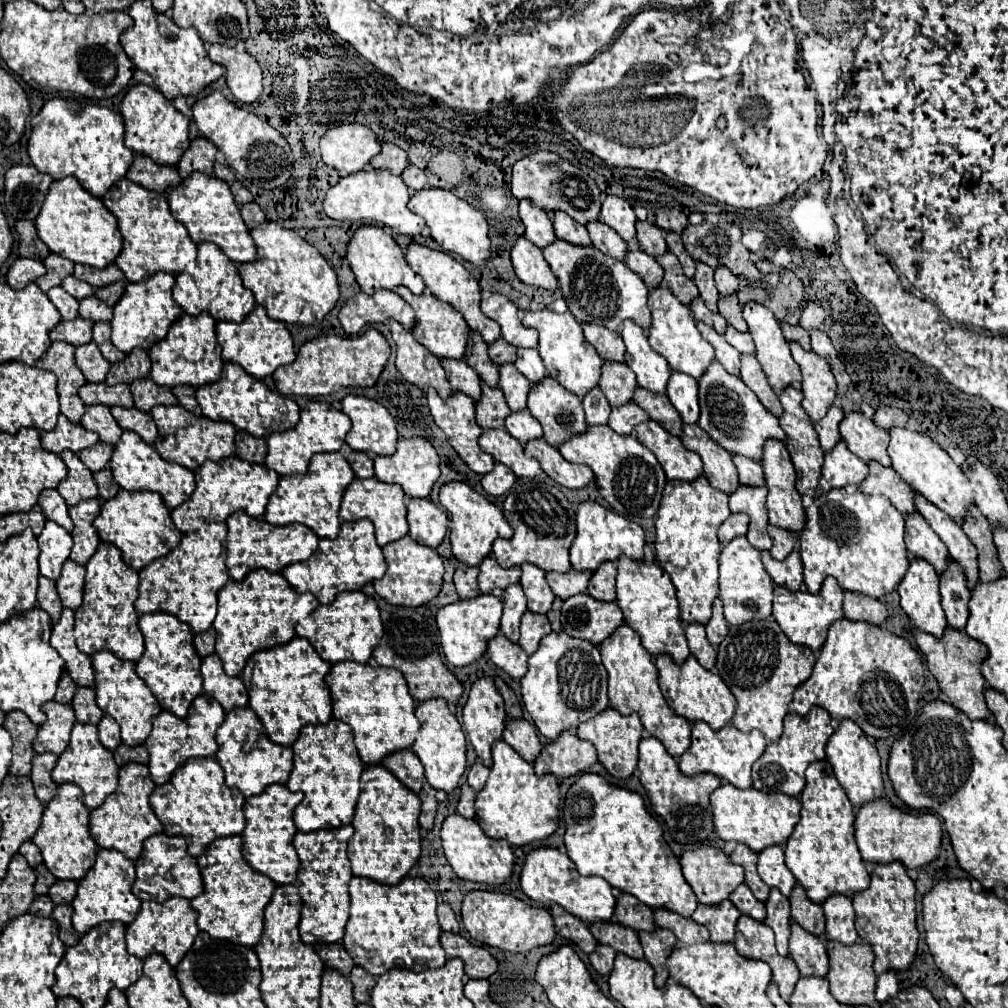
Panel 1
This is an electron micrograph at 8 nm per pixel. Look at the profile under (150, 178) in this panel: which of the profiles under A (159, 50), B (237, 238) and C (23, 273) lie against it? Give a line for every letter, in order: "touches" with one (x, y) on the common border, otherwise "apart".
A: apart
B: touches (173, 186)
C: apart

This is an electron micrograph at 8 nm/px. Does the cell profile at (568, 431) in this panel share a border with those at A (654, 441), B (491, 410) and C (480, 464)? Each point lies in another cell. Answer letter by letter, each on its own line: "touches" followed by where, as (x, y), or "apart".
A: apart
B: apart
C: apart

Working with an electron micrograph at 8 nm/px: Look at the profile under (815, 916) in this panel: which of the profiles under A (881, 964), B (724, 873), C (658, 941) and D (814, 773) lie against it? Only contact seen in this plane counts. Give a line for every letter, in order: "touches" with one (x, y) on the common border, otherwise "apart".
A: apart
B: apart
C: apart
D: touches (807, 895)

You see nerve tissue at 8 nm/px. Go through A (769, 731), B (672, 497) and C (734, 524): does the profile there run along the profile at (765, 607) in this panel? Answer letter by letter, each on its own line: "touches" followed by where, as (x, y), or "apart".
A: touches (749, 621)
B: touches (718, 572)
C: touches (733, 538)

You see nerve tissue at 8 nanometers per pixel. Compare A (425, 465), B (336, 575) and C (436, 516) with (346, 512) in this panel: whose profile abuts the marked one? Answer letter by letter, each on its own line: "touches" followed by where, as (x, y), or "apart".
A: touches (392, 483)
B: touches (373, 526)
C: touches (406, 517)

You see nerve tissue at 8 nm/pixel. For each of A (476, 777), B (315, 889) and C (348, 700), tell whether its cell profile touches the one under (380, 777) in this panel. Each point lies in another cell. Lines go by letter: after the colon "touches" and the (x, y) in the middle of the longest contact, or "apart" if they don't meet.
A: apart
B: touches (347, 850)
C: touches (373, 764)

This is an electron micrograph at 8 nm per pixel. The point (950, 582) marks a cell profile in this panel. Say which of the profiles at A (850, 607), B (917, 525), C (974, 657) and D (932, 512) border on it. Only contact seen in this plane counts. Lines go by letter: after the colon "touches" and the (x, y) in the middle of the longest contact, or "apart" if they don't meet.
A: apart
B: touches (945, 569)
C: touches (954, 629)
D: touches (963, 572)

